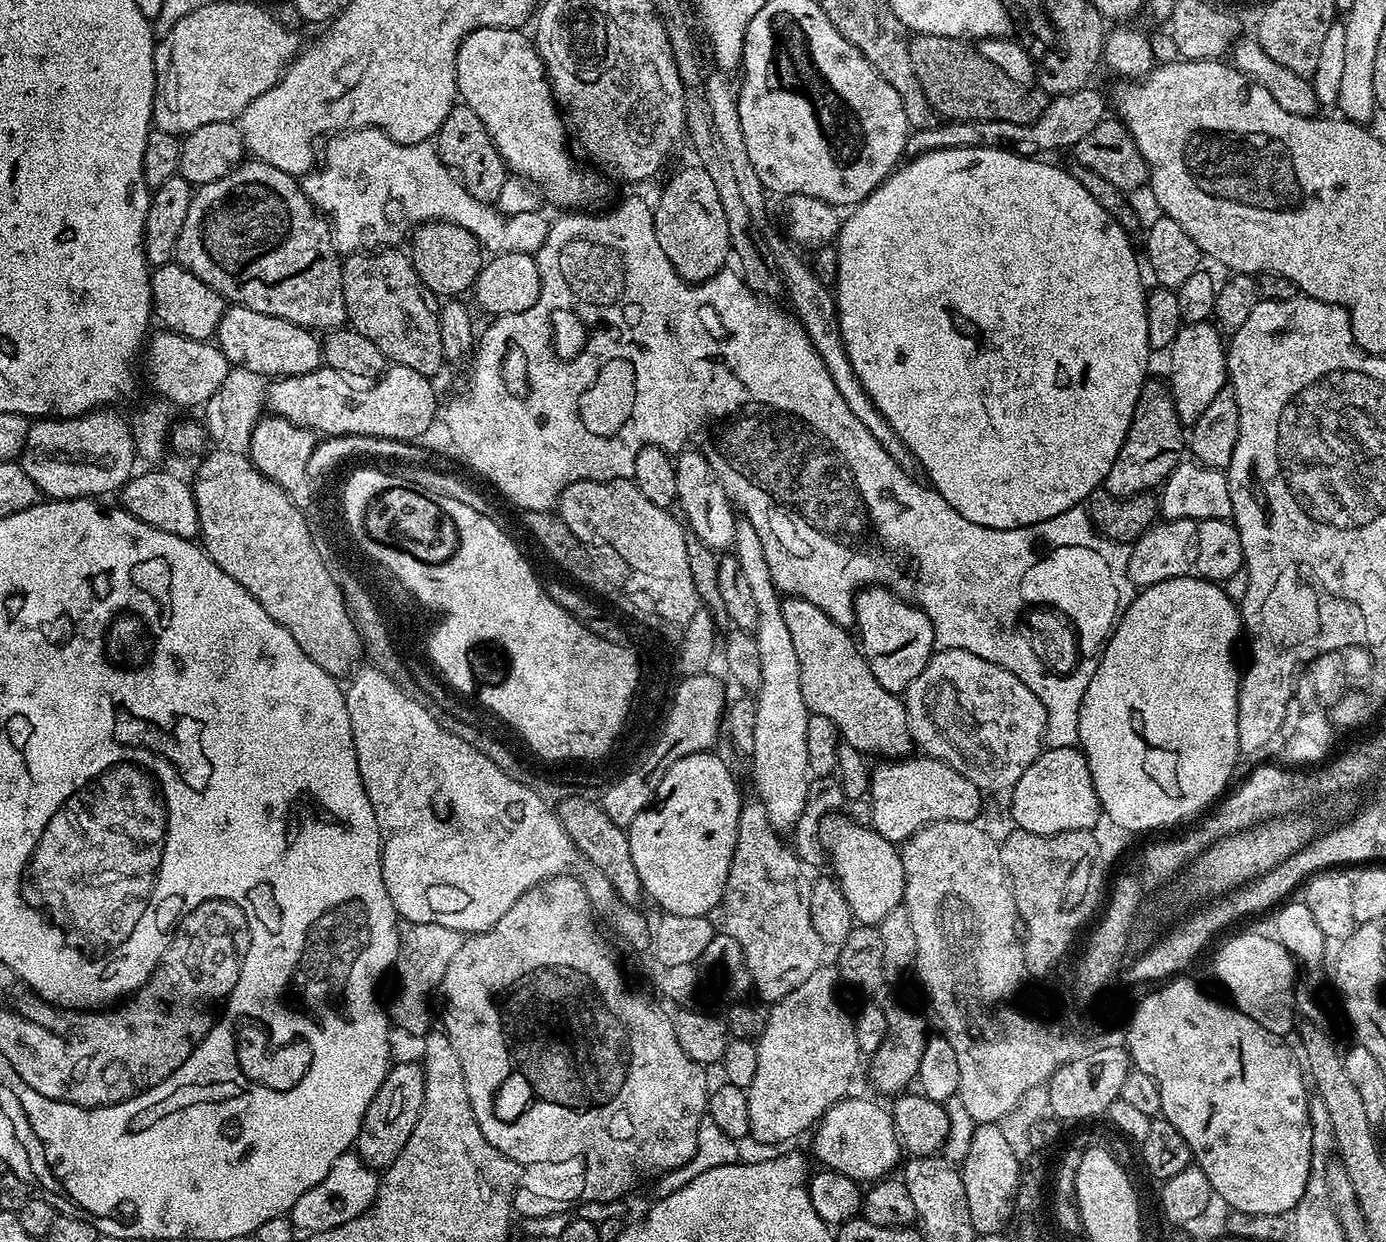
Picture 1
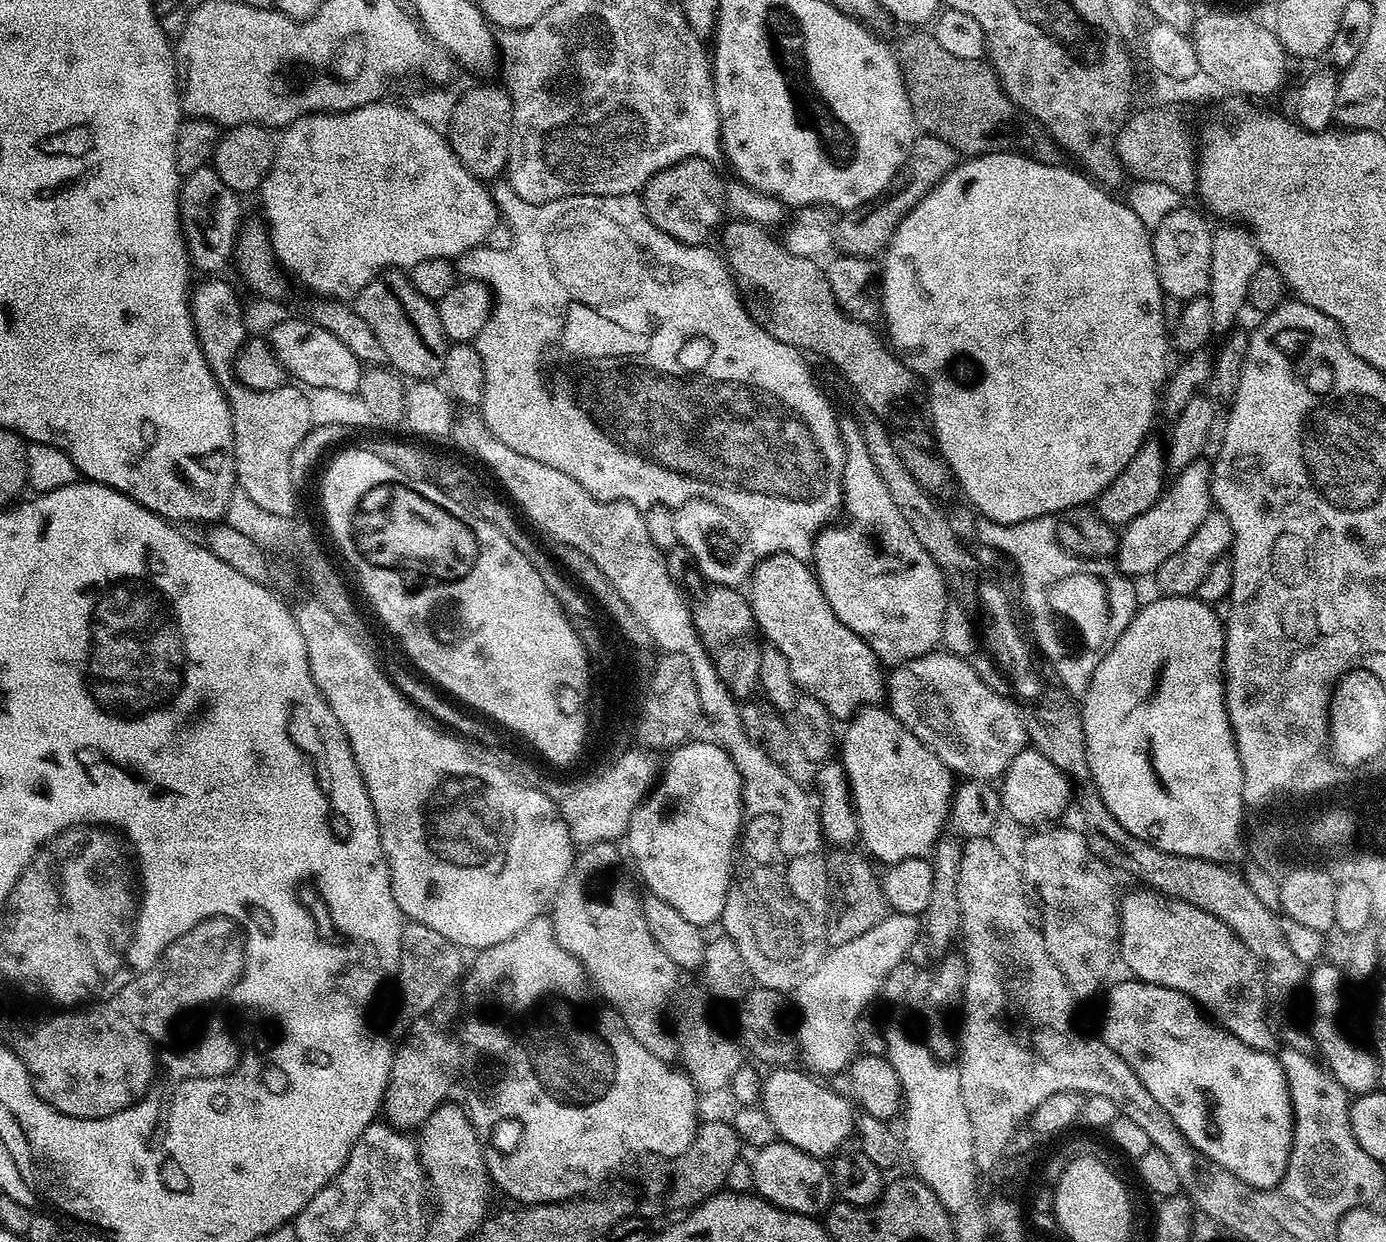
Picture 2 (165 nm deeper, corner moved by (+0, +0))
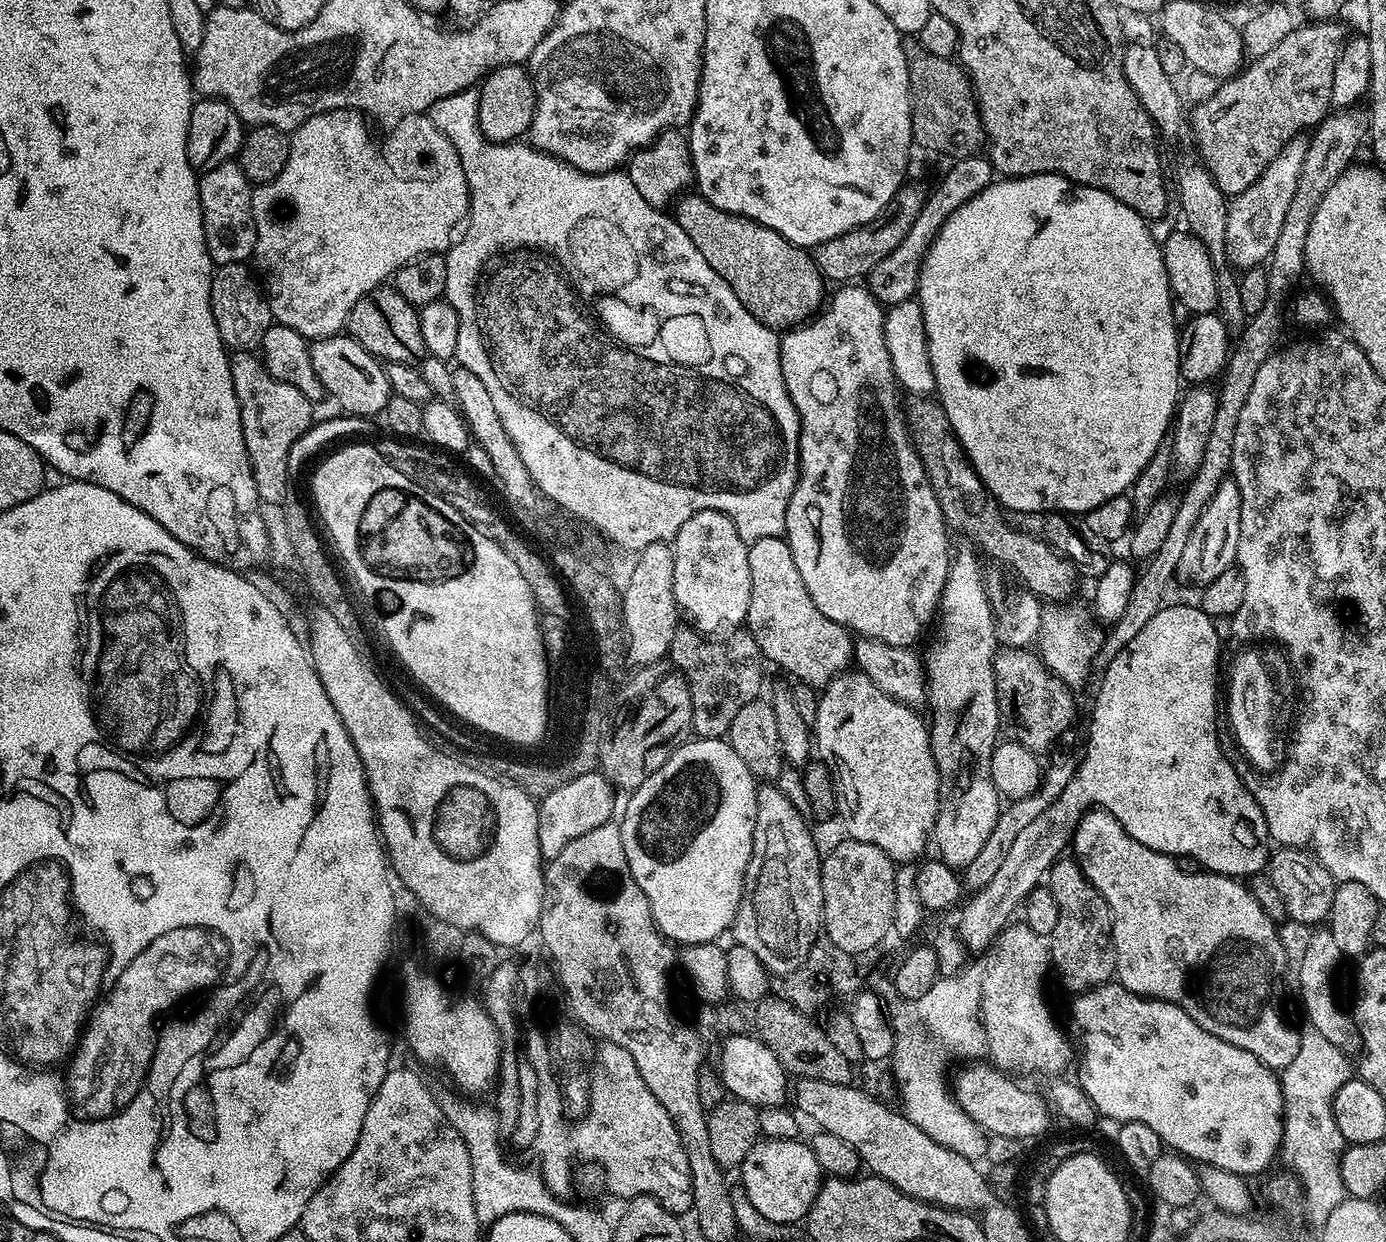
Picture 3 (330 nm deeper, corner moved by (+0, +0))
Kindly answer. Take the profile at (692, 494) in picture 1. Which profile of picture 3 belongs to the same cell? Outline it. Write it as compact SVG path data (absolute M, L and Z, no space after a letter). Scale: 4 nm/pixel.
M709 508L694 513L678 530L672 553L677 609L683 615L685 612L708 638L720 638L739 629L748 619L752 583L748 544L738 534L732 519Z

